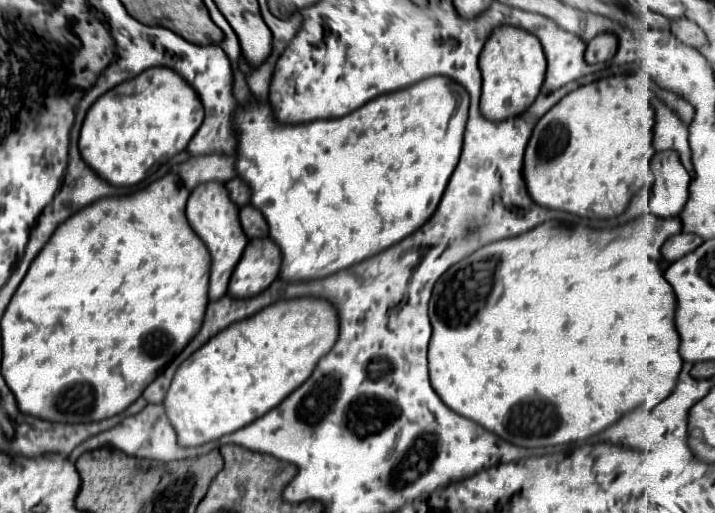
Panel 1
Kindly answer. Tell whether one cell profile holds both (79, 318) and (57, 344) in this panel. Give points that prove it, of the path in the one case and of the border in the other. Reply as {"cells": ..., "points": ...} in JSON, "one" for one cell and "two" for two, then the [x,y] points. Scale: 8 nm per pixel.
{"cells":"one","points":[[71,332]]}

